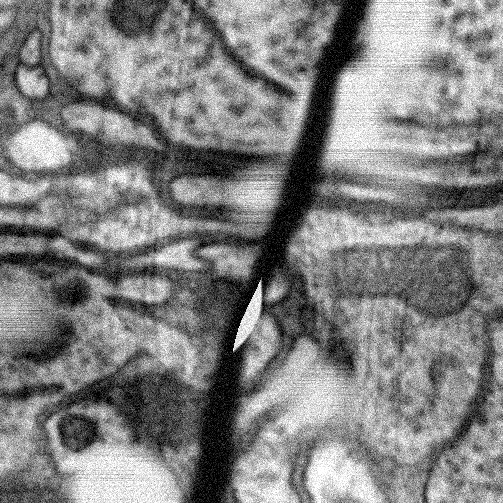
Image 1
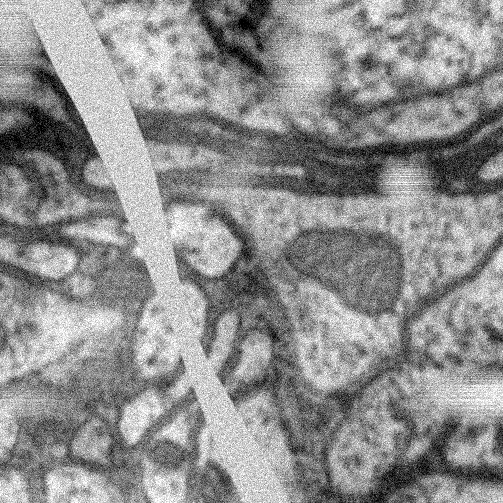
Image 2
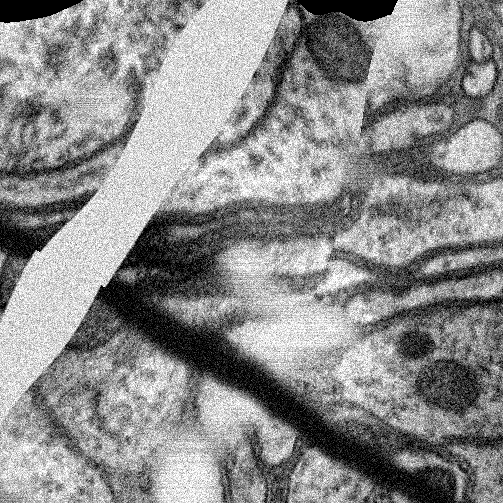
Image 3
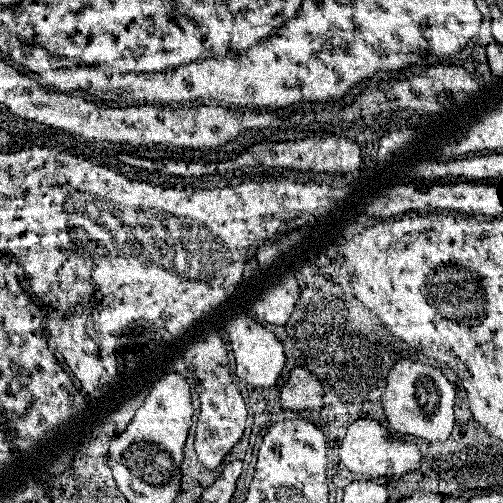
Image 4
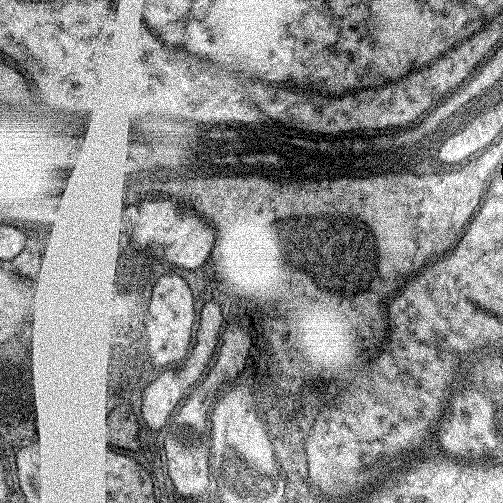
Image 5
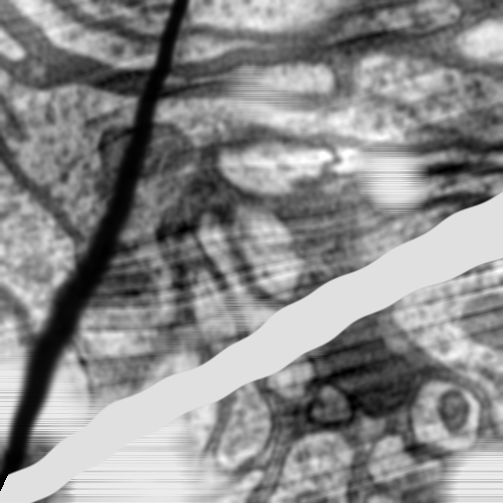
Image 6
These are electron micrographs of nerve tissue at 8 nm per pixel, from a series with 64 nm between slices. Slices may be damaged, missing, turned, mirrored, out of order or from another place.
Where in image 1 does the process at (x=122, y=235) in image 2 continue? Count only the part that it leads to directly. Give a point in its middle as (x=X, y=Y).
(x=178, y=256)

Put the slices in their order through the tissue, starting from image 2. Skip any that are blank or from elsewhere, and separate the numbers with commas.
2, 5, 3, 1, 6, 4

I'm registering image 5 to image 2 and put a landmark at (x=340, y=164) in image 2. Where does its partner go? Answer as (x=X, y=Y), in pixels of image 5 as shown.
(x=316, y=149)

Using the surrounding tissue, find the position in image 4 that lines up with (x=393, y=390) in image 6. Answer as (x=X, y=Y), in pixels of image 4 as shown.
(x=362, y=372)

